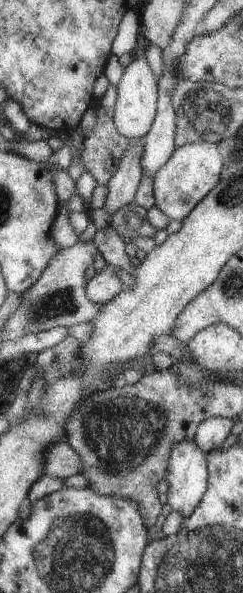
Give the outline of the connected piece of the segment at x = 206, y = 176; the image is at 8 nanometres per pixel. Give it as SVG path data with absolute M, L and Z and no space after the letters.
M197 141L177 148L169 160L153 175L155 204L169 219L184 219L218 185L220 172L227 162L220 144Z

